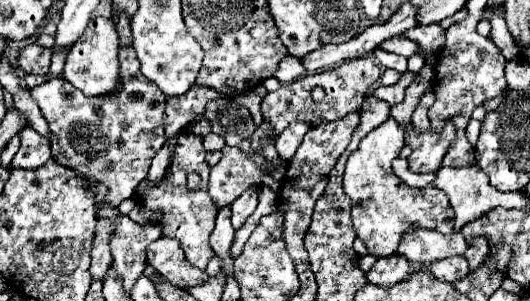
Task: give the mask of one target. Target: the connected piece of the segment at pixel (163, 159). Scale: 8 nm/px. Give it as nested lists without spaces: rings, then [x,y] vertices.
[[[181,129],[181,131],[175,133],[173,137],[167,137],[167,139],[165,139],[163,147],[161,147],[161,149],[155,153],[155,157],[153,157],[153,163],[151,163],[151,169],[149,169],[147,179],[159,181],[159,179],[165,175],[167,165],[169,165],[169,157],[171,157],[171,151],[173,151],[173,147],[175,147],[175,139],[177,139],[181,133],[185,133],[185,131],[187,131],[187,129]]]

